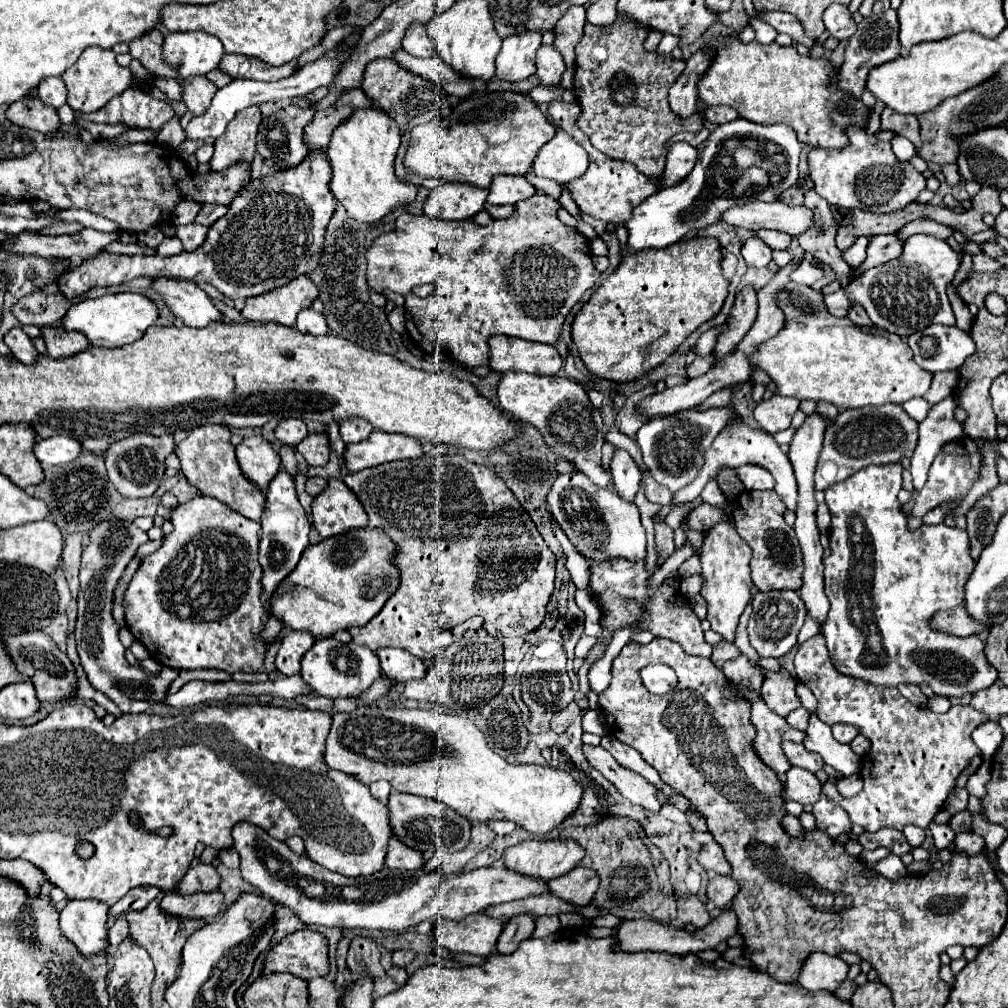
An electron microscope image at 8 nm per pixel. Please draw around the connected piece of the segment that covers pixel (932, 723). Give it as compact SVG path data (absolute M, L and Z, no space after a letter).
M821 634L799 646L795 670L797 678L817 698L817 716L825 724L855 724L861 728L861 734L871 740L871 750L863 756L861 768L861 778L865 782L863 790L853 798L839 796L851 824L859 824L867 832L877 832L885 826L903 830L907 824L927 828L955 788L961 770L979 754L979 748L971 740L971 732L989 720L989 716L961 704L951 706L947 714L935 714L929 708L913 706L897 688L865 684L853 676L841 676L829 660Z

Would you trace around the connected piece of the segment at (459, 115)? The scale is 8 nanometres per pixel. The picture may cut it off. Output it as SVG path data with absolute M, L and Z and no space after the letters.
M521 92L477 94L463 100L459 106L455 106L449 118L435 118L427 124L415 126L411 130L411 142L405 154L405 166L425 178L443 178L449 182L465 182L465 184L489 188L495 174L525 176L539 148L547 144L555 132L557 128L539 110L539 106L529 100L527 94L521 94Z

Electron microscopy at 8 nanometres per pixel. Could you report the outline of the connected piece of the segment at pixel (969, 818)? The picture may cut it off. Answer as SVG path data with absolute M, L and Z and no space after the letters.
M963 810L959 814L955 814L951 820L949 820L949 826L955 834L961 834L961 832L969 832L971 830L971 822L973 822L973 814L969 810Z

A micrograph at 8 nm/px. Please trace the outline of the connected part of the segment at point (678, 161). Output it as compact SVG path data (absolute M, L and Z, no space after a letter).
M685 142L673 144L667 152L667 164L663 170L663 178L659 184L661 188L667 188L669 184L677 184L677 180L685 180L685 176L689 176L689 172L693 170L693 164L697 162L697 148Z

